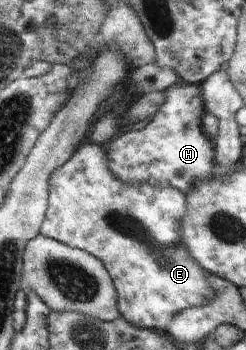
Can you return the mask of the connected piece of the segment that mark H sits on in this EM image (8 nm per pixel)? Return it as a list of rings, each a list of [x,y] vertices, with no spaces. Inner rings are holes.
[[[176,82],[163,93],[164,103],[142,129],[122,133],[104,149],[109,170],[121,182],[131,186],[149,183],[151,186],[173,187],[186,195],[212,179],[215,169],[214,146],[203,129],[206,109],[197,84]]]

